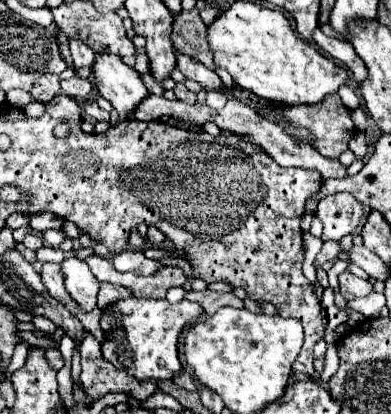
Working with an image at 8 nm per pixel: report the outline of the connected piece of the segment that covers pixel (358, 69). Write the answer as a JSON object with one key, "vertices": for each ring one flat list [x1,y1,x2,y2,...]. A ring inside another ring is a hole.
{"vertices":[[315,28,313,32,313,40,315,44,325,50,329,56,333,56,337,62,343,62,355,76,357,82,361,82,365,76,367,76,367,68,365,68,365,62,357,56,357,52,353,50,353,46,345,40,337,40,337,38,329,38,325,36,319,28]]}

